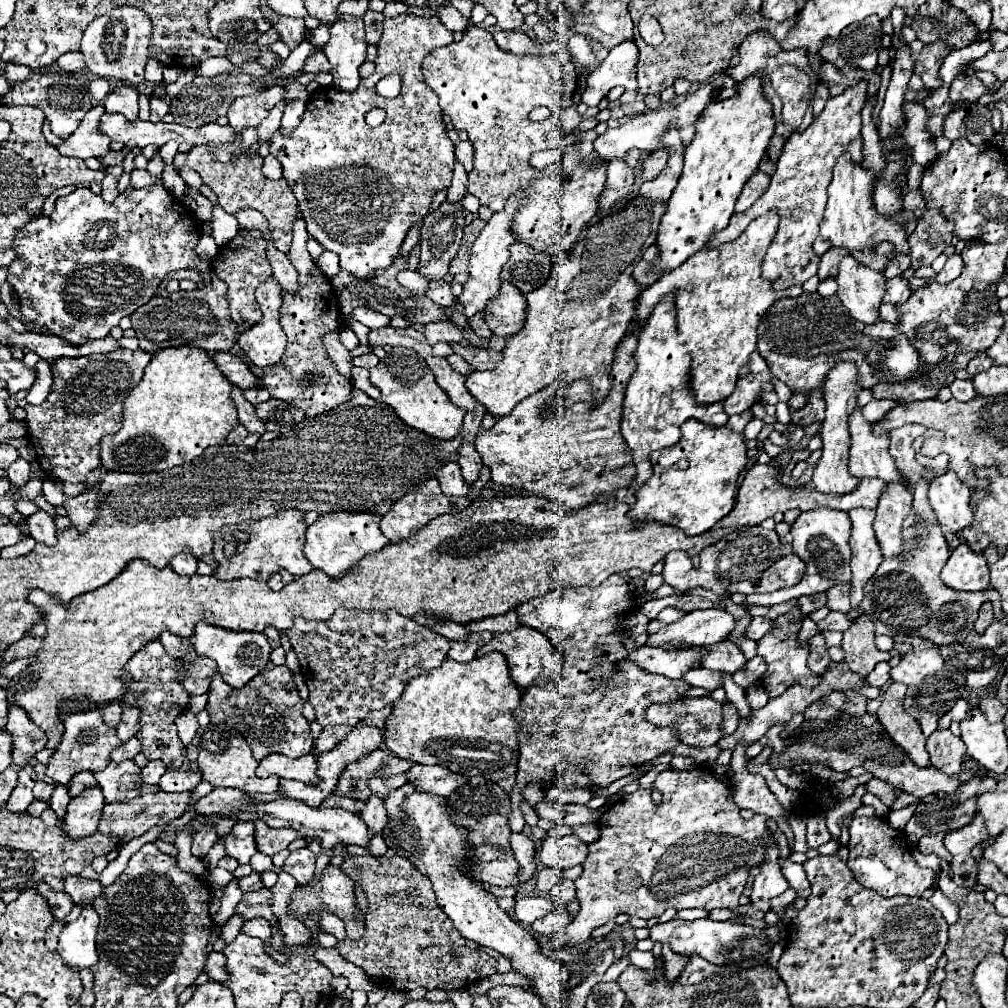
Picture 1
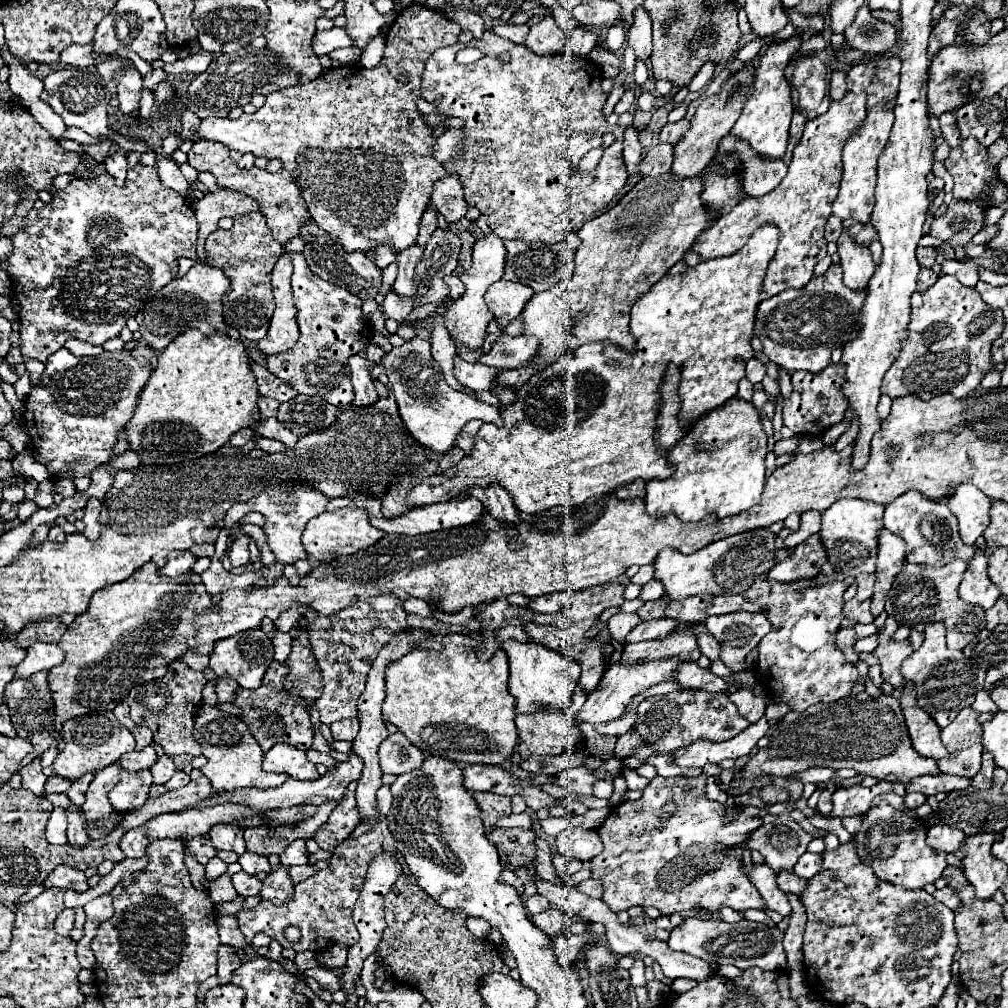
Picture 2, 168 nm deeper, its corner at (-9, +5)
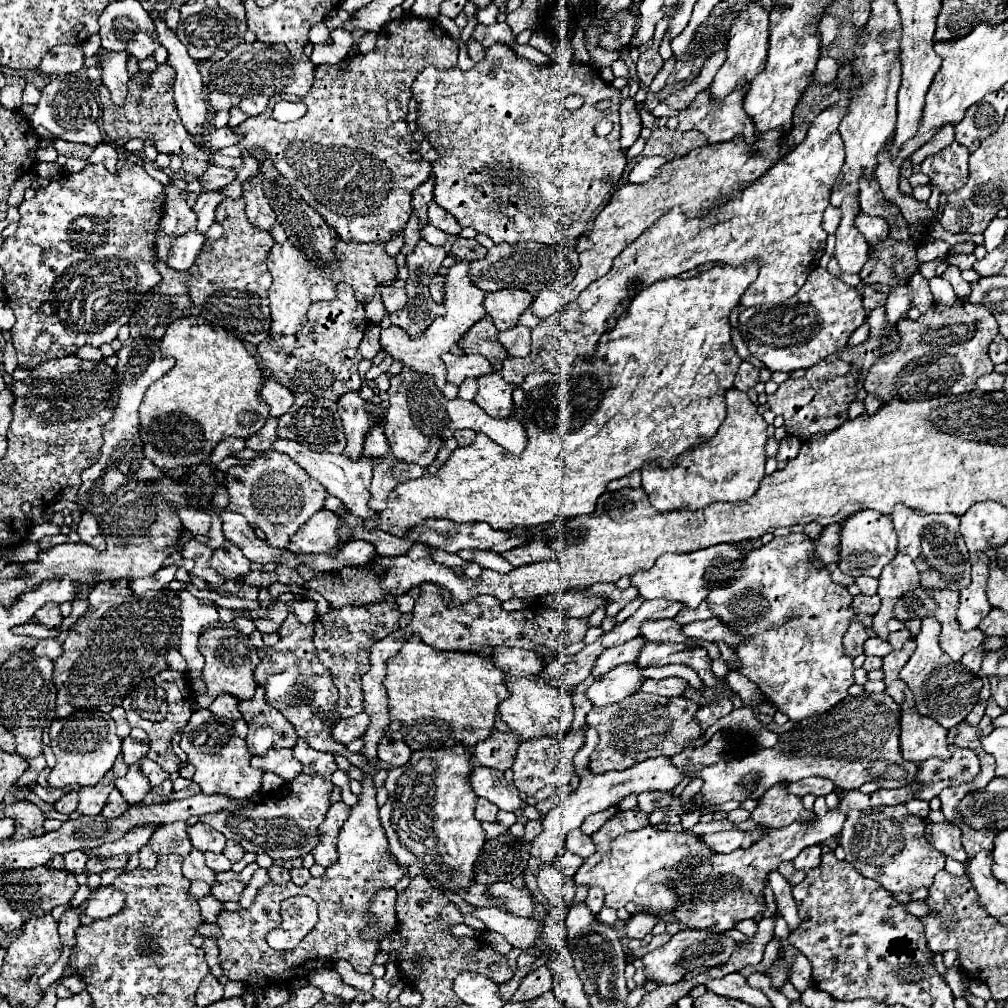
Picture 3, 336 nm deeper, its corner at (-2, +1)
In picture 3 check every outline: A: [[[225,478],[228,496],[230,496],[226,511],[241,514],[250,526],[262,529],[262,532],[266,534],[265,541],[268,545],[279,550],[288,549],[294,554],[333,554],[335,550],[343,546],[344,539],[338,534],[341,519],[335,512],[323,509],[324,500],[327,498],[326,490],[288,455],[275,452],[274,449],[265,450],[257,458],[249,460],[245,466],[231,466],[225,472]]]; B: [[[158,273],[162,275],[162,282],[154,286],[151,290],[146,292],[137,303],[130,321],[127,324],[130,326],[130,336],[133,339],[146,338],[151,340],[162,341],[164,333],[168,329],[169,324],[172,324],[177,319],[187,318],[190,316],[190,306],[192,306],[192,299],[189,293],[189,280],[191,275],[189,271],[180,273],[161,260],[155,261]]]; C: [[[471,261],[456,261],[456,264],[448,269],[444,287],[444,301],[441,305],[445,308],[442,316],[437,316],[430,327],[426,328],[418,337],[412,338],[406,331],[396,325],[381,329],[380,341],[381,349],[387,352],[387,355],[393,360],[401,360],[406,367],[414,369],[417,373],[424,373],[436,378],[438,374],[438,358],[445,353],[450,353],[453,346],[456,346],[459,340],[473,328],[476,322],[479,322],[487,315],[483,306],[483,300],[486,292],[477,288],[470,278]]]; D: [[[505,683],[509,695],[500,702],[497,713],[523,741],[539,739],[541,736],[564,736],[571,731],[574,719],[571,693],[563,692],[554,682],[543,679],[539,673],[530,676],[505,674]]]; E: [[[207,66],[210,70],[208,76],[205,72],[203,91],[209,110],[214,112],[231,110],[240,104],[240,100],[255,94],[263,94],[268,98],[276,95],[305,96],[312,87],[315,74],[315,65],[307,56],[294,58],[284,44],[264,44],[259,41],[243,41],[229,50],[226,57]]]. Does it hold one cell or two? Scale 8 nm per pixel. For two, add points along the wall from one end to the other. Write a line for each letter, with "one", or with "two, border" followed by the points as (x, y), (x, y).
A: two, border (322, 509), (316, 511), (289, 538), (288, 548)
B: one
C: one
D: one
E: one

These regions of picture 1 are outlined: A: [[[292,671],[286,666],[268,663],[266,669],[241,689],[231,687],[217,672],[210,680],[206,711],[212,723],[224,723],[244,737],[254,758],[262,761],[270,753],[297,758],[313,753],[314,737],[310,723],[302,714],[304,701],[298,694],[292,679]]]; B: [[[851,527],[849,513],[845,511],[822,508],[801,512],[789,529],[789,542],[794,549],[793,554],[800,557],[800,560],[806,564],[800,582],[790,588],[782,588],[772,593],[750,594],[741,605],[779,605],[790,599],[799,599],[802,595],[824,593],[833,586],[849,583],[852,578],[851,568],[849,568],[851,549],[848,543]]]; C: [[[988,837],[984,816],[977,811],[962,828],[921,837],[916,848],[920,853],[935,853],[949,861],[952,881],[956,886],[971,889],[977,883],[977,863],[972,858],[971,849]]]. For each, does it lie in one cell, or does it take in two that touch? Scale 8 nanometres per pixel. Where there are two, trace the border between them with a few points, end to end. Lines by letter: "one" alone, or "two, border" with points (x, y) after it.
A: one
B: one
C: two, border (945, 834), (942, 842), (950, 853), (950, 862)

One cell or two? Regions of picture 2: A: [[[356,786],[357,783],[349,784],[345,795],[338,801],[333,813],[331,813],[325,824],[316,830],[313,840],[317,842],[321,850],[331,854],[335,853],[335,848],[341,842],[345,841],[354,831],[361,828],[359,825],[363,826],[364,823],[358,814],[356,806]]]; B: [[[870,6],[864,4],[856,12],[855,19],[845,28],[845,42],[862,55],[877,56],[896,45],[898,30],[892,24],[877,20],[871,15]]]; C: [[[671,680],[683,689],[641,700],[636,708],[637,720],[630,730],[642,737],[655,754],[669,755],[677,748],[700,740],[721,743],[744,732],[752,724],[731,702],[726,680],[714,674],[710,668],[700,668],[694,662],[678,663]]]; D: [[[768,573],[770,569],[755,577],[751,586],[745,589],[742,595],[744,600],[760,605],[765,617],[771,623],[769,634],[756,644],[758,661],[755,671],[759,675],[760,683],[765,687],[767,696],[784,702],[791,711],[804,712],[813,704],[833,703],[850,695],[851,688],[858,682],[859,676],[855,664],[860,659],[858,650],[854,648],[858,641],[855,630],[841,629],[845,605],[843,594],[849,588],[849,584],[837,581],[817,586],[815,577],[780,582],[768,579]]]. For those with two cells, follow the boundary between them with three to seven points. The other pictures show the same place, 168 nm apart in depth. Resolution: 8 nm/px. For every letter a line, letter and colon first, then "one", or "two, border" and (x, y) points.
A: one
B: one
C: two, border (683, 689), (705, 691), (726, 692)
D: two, border (840, 628), (836, 632), (835, 643), (844, 657), (854, 664)

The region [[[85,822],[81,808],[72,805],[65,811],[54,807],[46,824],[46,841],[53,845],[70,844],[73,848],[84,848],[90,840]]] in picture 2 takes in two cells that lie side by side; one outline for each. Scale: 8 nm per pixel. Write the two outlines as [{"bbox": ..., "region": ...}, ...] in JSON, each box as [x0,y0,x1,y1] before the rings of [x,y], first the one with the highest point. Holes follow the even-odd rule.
[{"bbox":[66,805,90,848],"region":[[[72,805],[71,809],[66,810],[68,819],[67,842],[73,848],[84,848],[88,844],[90,838],[87,837],[85,830],[86,819],[82,816],[81,808]]]},{"bbox":[46,807,68,845],"region":[[[54,807],[54,810],[50,811],[50,818],[46,824],[46,841],[53,845],[68,844],[66,836],[67,827],[66,811]]]}]

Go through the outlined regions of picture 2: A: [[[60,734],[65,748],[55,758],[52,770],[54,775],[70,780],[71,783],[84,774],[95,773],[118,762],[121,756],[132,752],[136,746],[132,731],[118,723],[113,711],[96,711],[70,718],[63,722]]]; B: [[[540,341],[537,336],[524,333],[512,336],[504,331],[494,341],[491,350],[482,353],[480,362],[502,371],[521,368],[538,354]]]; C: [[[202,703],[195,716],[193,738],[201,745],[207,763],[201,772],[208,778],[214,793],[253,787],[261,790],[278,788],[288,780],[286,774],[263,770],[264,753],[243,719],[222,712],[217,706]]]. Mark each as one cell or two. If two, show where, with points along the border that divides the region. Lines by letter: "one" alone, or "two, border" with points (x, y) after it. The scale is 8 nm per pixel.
A: one
B: one
C: one

